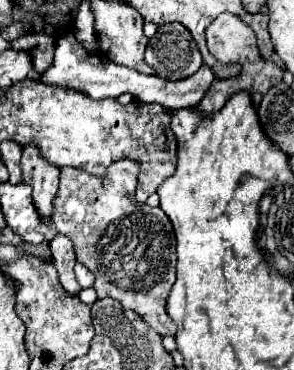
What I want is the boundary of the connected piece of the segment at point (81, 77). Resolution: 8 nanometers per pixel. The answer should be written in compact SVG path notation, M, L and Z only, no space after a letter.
M67 33L67 35L59 37L53 65L45 73L39 75L39 81L45 85L75 89L75 91L85 93L87 97L91 97L95 101L101 101L107 97L119 97L121 93L131 93L133 97L137 97L145 103L161 103L165 107L183 109L183 107L197 105L205 97L207 89L215 81L215 73L209 65L201 65L201 69L195 75L191 75L183 81L165 81L157 75L143 75L135 69L115 65L113 61L107 61L107 57L103 57L103 55L89 55L83 49L83 45L75 39L75 35Z

